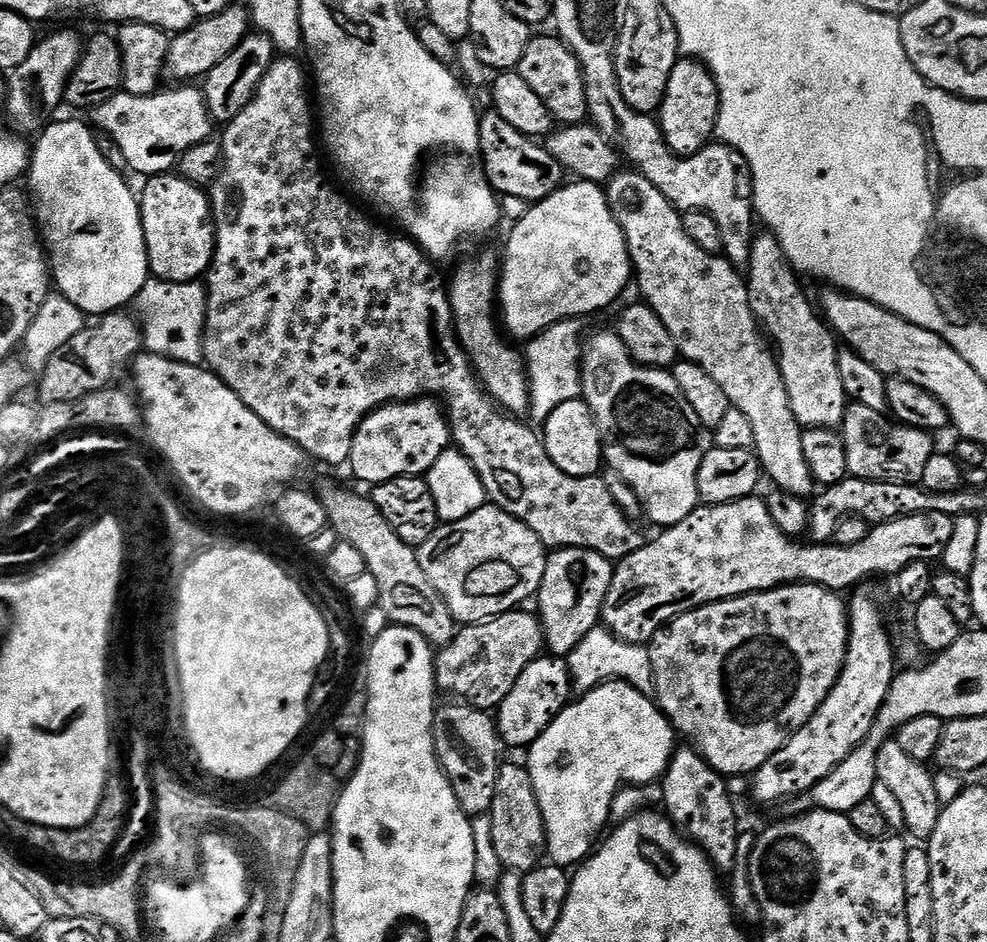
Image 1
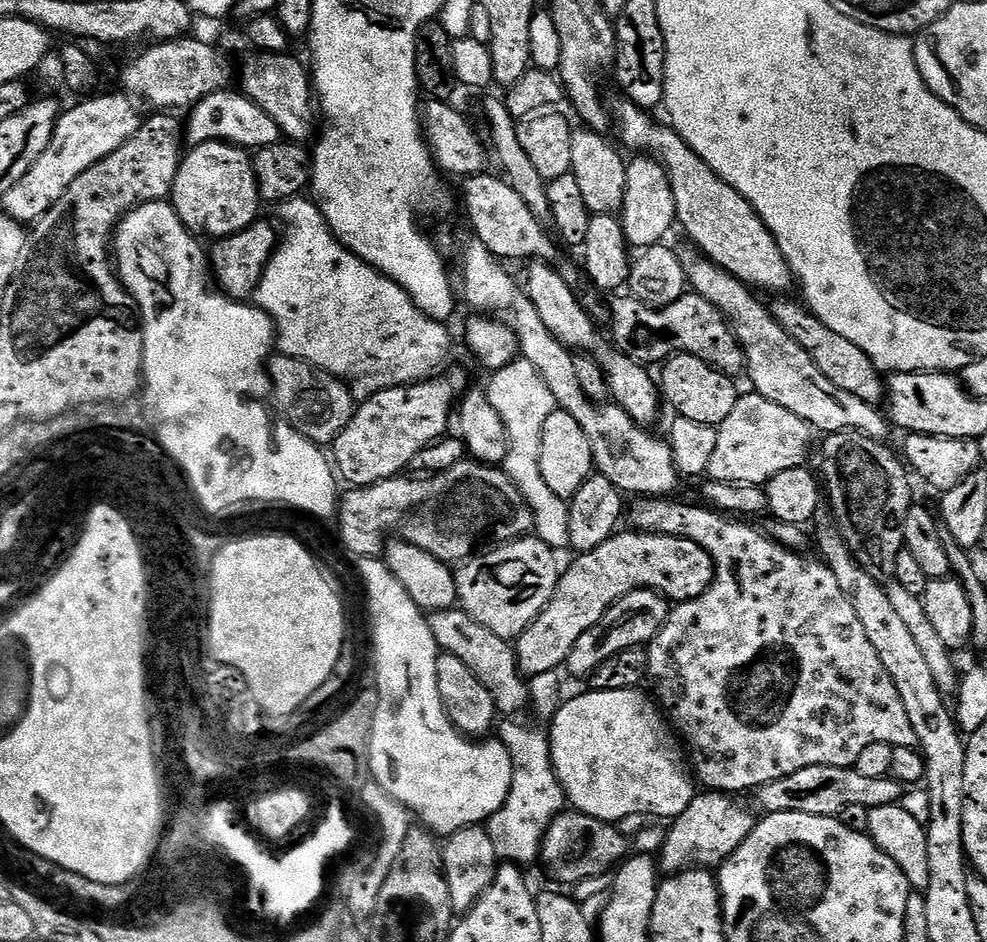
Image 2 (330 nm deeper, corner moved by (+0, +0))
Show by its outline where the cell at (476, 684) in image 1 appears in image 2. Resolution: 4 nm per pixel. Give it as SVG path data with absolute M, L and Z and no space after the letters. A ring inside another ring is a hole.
M627 531L611 536L598 550L579 553L576 561L563 569L551 602L514 641L521 676L531 678L563 669L570 650L574 650L574 642L578 642L590 626L602 622L602 614L606 614L614 602L634 590L651 588L672 602L696 602L713 587L718 569L702 546L677 536Z

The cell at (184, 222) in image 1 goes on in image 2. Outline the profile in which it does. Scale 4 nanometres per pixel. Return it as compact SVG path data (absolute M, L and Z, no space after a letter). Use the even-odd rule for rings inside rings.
M211 140L205 144L195 145L191 151L189 156L187 153L180 161L180 169L174 178L170 197L173 210L178 214L178 218L185 224L189 232L199 234L201 237L219 238L238 234L249 228L251 224L256 223L261 215L262 201L256 175L252 169L253 157L236 144L223 144L220 140Z

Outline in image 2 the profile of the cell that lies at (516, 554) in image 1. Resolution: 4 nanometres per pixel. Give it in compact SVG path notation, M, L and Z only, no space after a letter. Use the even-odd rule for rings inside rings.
M535 534L492 547L496 548L473 555L455 569L456 599L459 607L470 614L470 618L486 626L486 630L494 630L494 634L498 634L503 640L512 642L524 633L526 626L530 626L530 622L534 622L534 618L538 618L540 611L551 602L556 584L562 575L562 568L561 565L556 565L557 553Z

